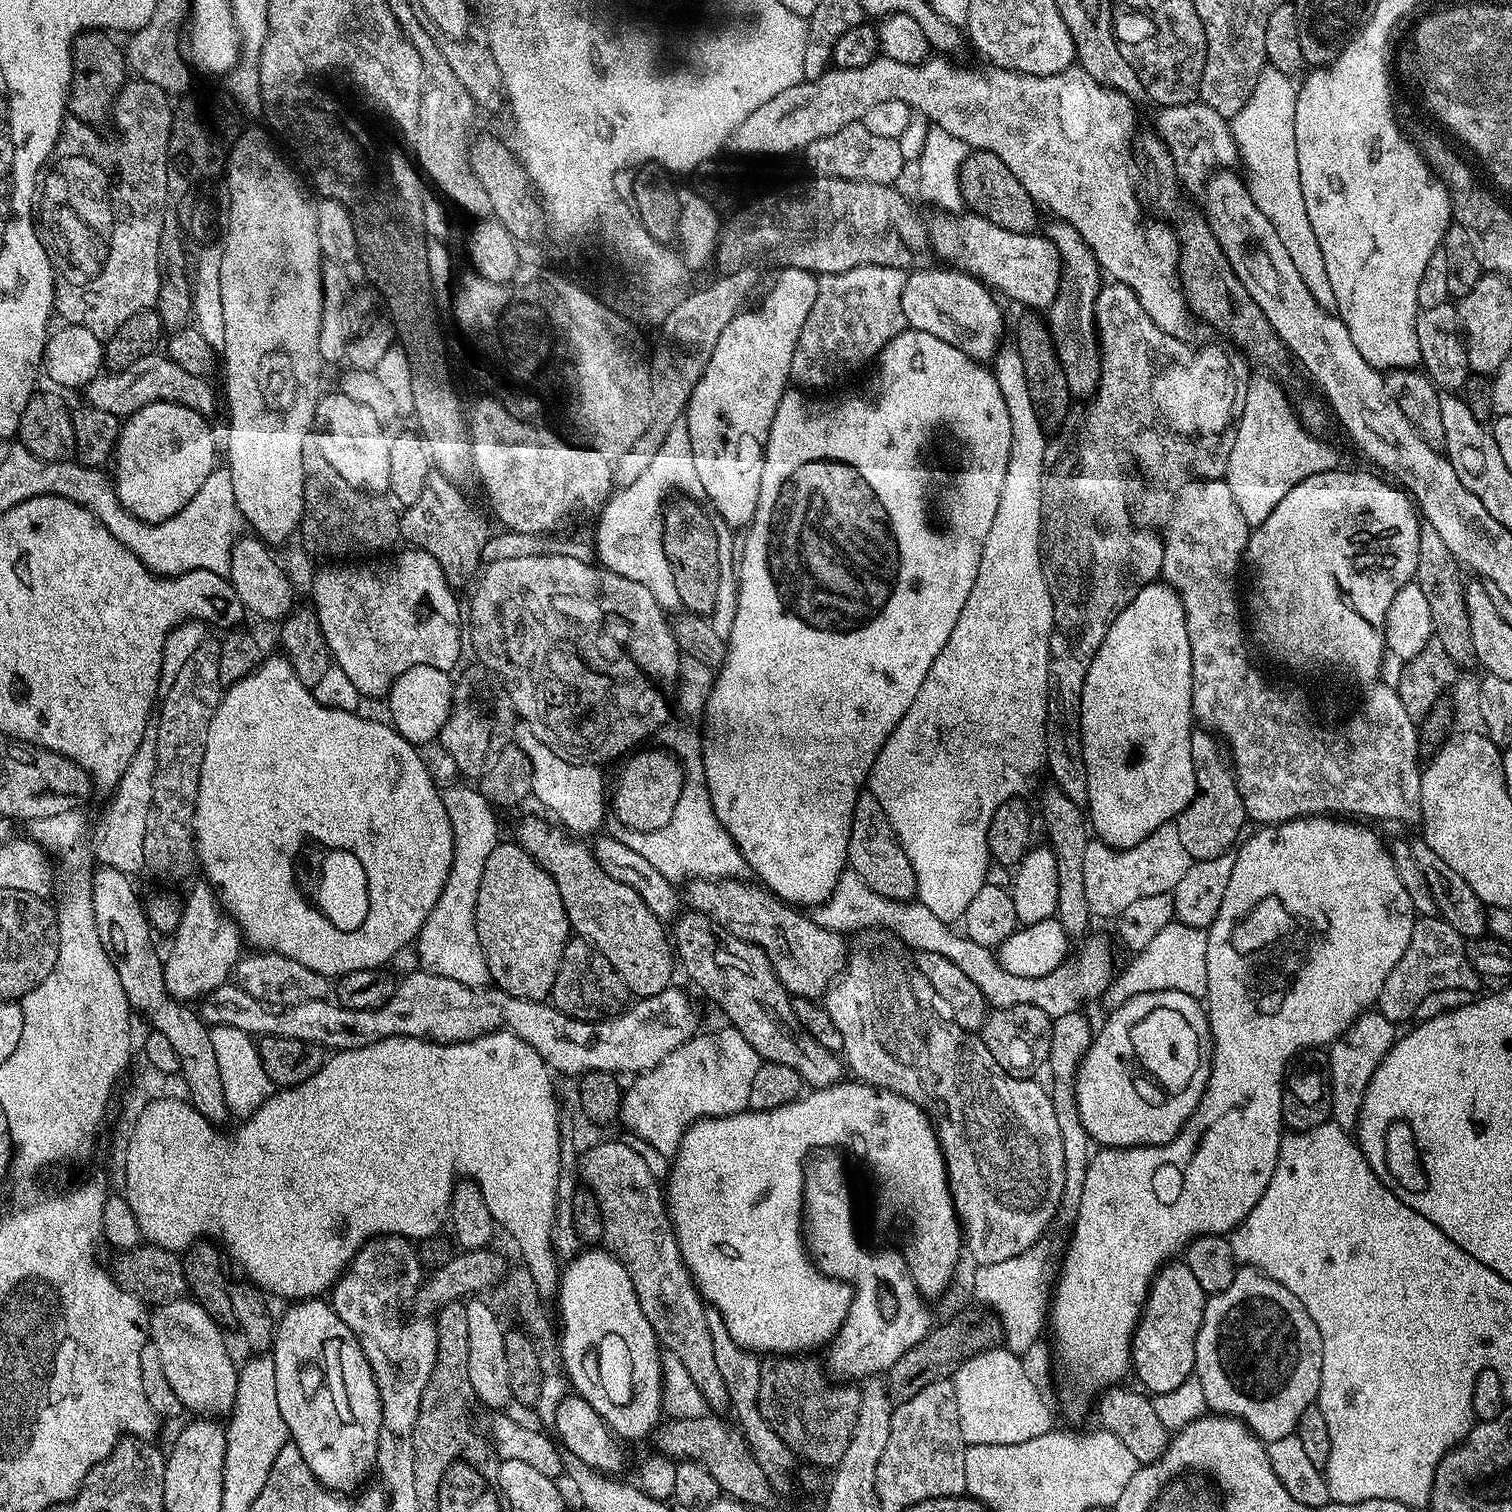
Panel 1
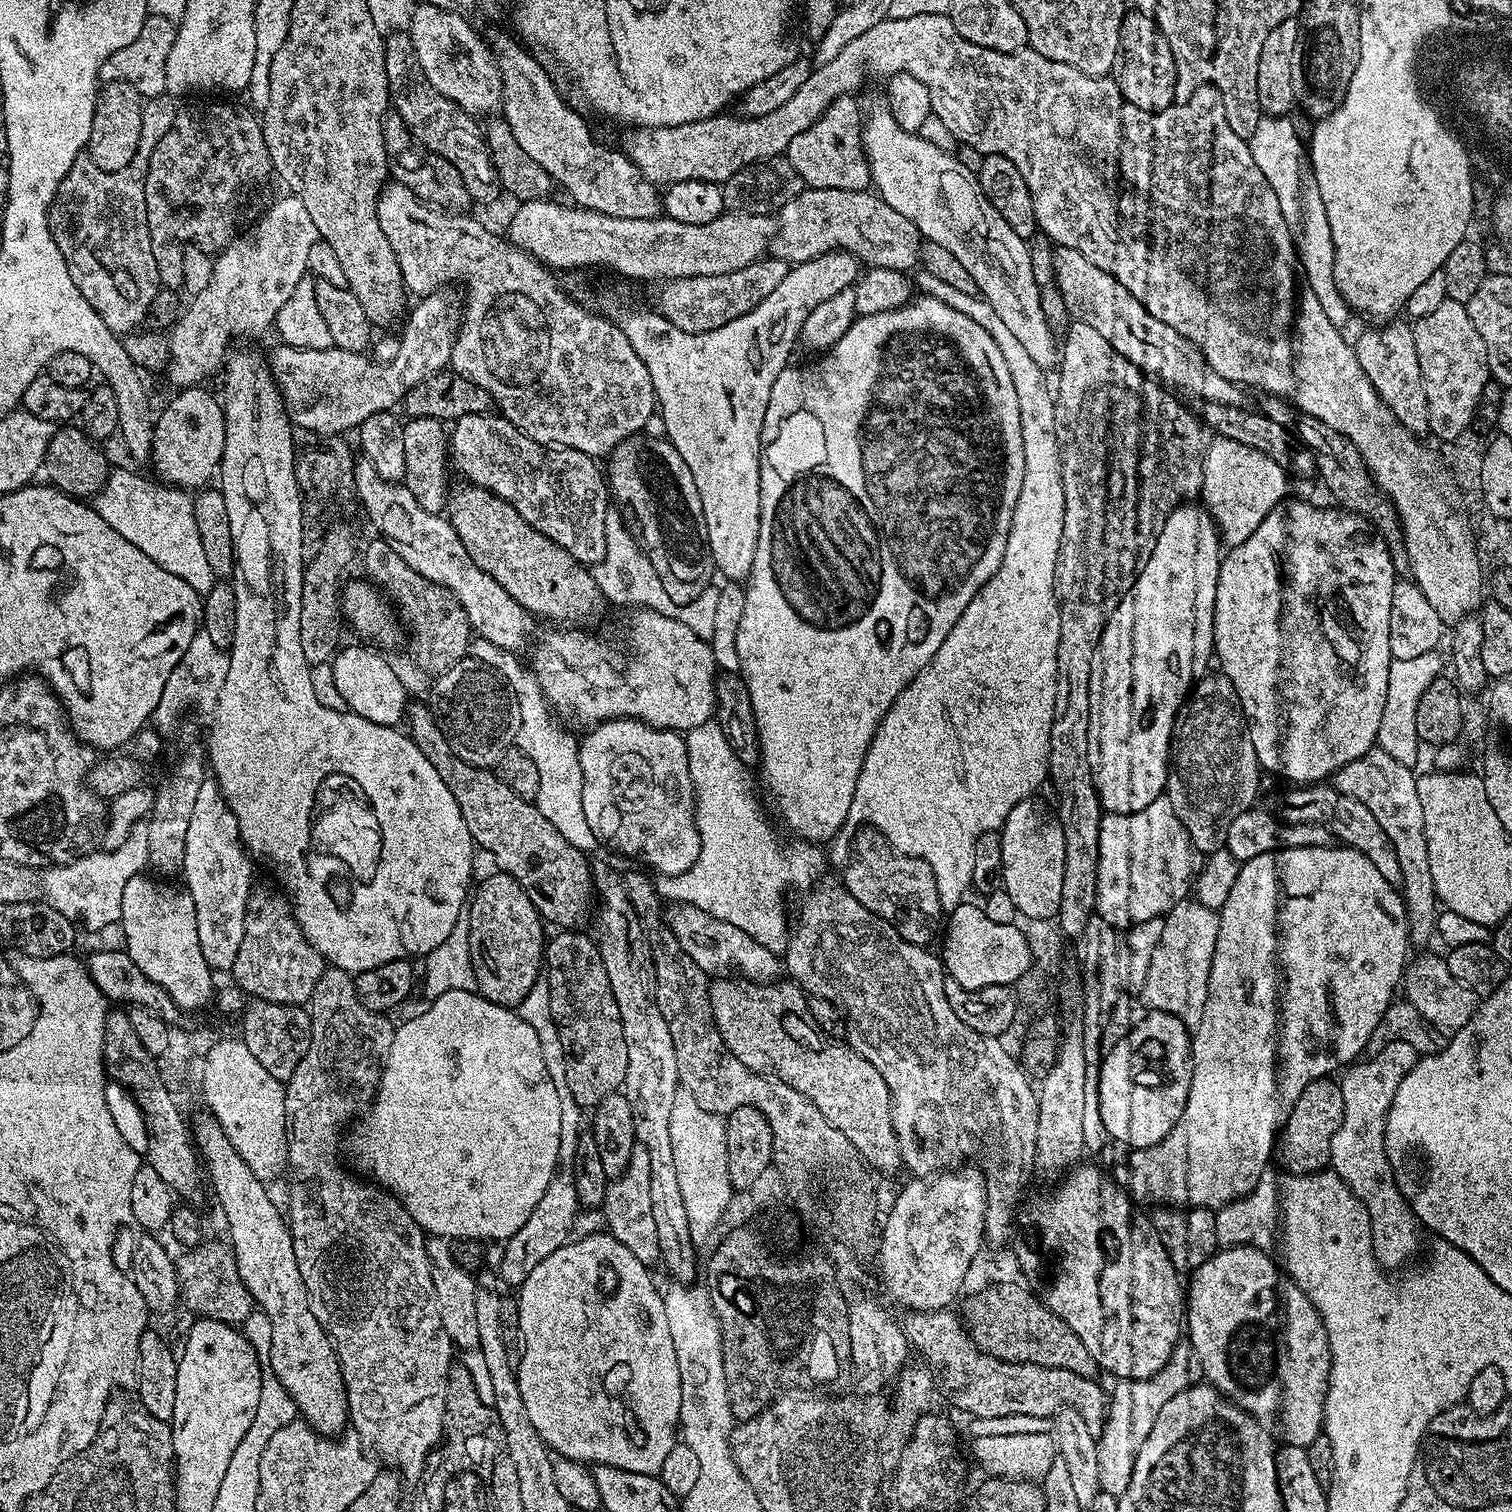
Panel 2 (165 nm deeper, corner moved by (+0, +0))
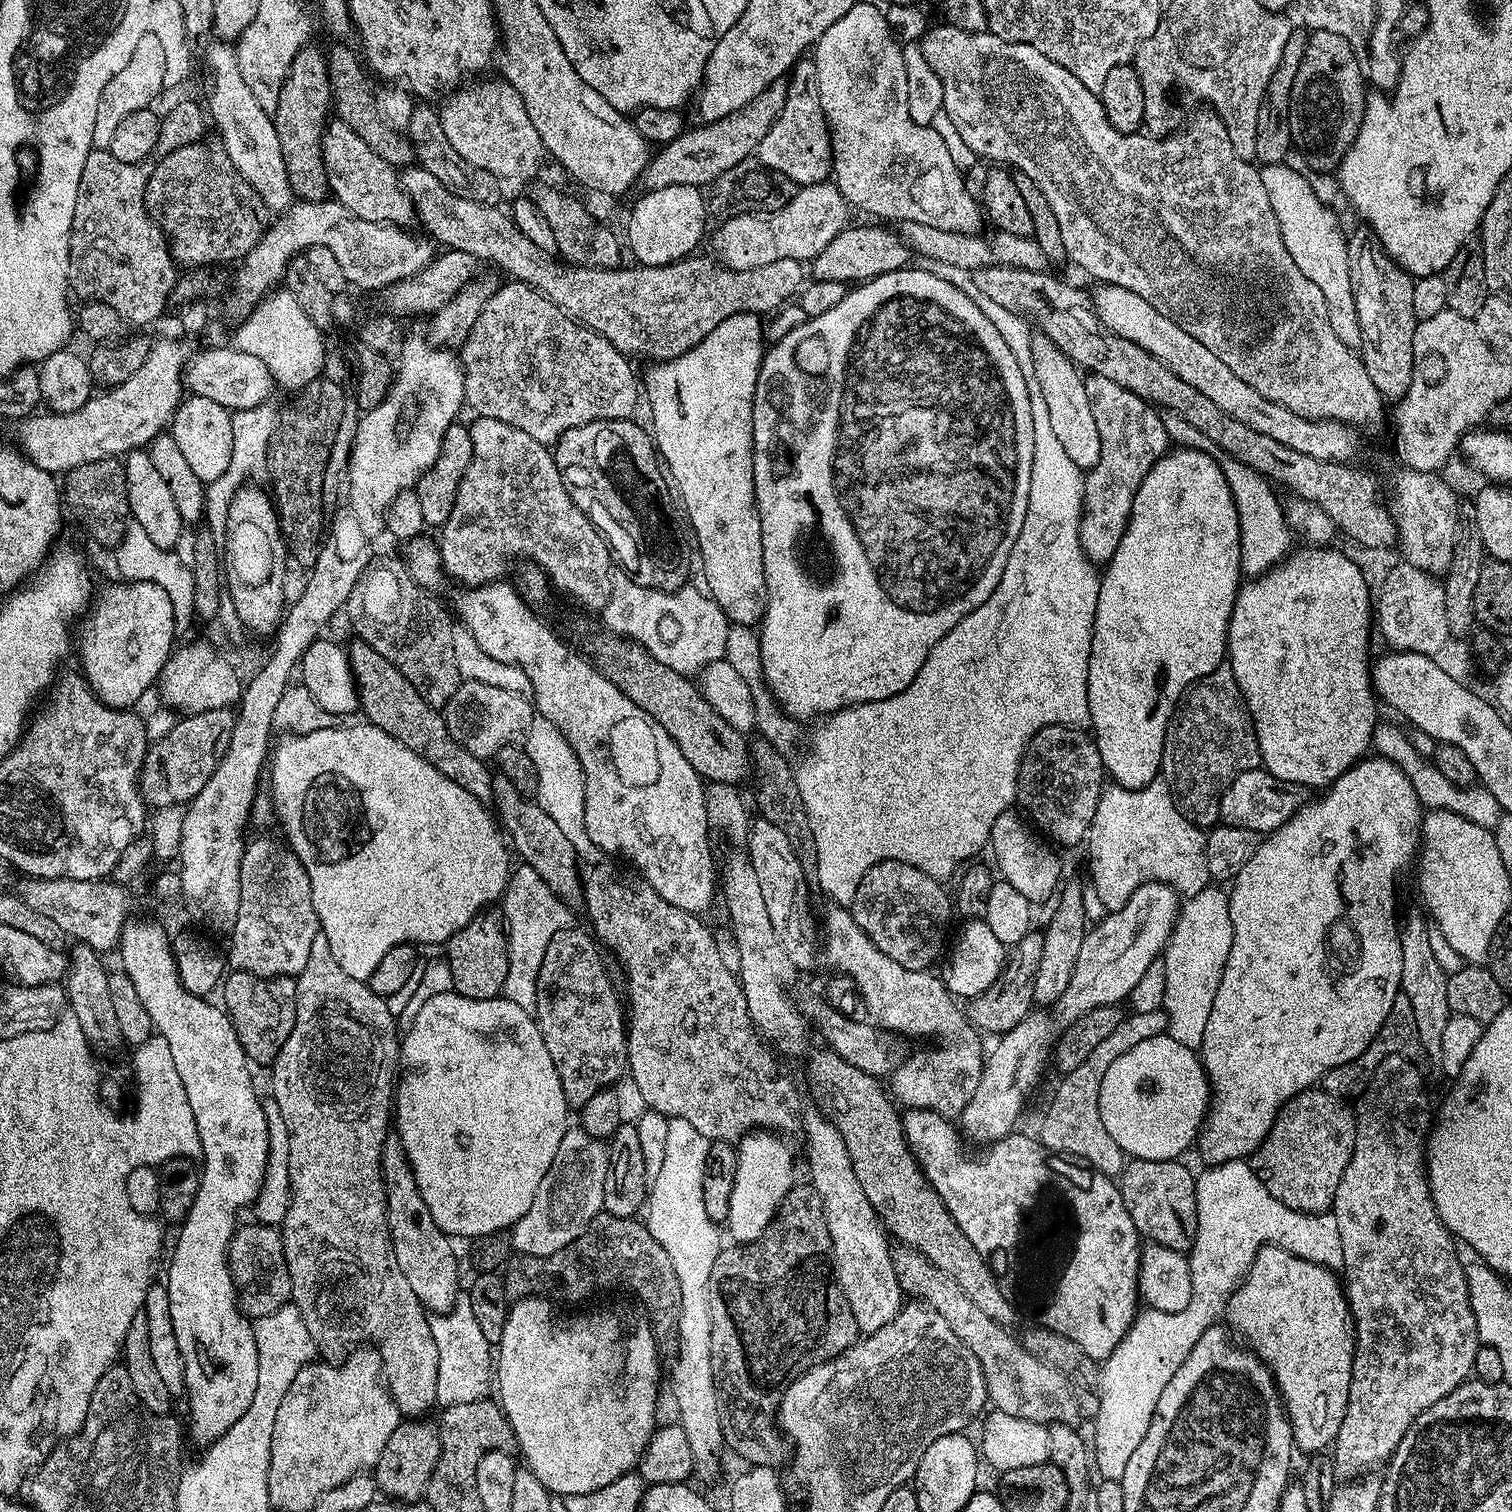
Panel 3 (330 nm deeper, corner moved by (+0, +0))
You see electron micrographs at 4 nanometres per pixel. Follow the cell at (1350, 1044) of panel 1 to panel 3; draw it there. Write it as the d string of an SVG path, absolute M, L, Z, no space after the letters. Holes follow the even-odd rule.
M1389 1054L1382 1063L1375 1065L1372 1081L1370 1086L1364 1092L1364 1095L1360 1097L1358 1103L1355 1105L1354 1111L1356 1113L1356 1137L1354 1138L1354 1154L1350 1154L1350 1162L1346 1166L1346 1174L1342 1174L1342 1182L1338 1182L1338 1190L1334 1194L1334 1202L1331 1206L1331 1214L1334 1219L1338 1222L1338 1234L1342 1238L1342 1258L1344 1259L1344 1266L1342 1269L1342 1283L1344 1285L1345 1293L1348 1297L1348 1309L1352 1311L1352 1323L1356 1329L1356 1353L1352 1359L1352 1377L1350 1378L1350 1394L1348 1395L1348 1401L1346 1402L1346 1414L1342 1418L1342 1426L1338 1430L1336 1435L1336 1443L1334 1445L1334 1463L1336 1465L1336 1471L1341 1477L1344 1478L1356 1478L1359 1472L1364 1472L1367 1468L1376 1468L1383 1465L1385 1462L1392 1459L1392 1453L1396 1451L1398 1442L1402 1442L1402 1438L1406 1434L1406 1430L1410 1430L1410 1426L1414 1421L1417 1420L1426 1410L1430 1410L1430 1406L1434 1406L1434 1402L1438 1402L1442 1398L1446 1398L1446 1394L1450 1394L1457 1386L1465 1383L1473 1375L1473 1368L1475 1366L1475 1354L1479 1348L1481 1348L1480 1335L1476 1329L1476 1323L1474 1322L1474 1310L1470 1306L1470 1298L1468 1297L1468 1273L1465 1265L1460 1265L1460 1256L1456 1253L1458 1249L1457 1241L1454 1239L1451 1232L1448 1231L1448 1227L1442 1222L1442 1218L1438 1218L1438 1210L1434 1206L1432 1201L1432 1195L1430 1194L1430 1186L1428 1185L1428 1169L1426 1167L1426 1141L1428 1133L1430 1131L1430 1116L1428 1120L1428 1096L1424 1093L1424 1080L1420 1077L1420 1072L1407 1060L1406 1057L1400 1056L1401 1054Z

